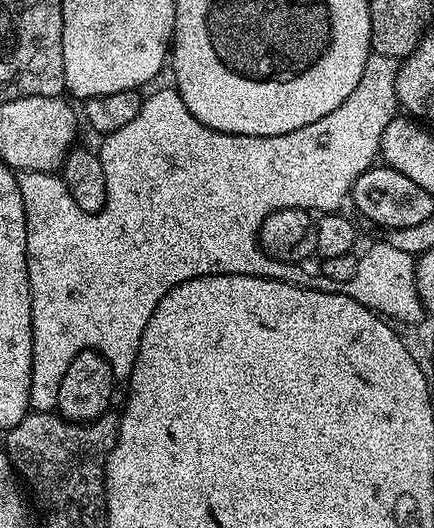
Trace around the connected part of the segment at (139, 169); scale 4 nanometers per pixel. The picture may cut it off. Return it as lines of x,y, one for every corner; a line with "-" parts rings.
372,52
365,62
365,70
361,73
361,82
357,82
357,90
337,106
325,118
317,118
317,122
309,122
309,126
301,126
301,130
293,130
289,134
277,134
276,136
234,136
232,132
218,132
193,118
185,106
185,102
179,97
174,87
159,88
150,97
144,99
141,106
141,114
132,118
121,130
113,130
102,137
103,145
97,148
101,167
105,174
105,190
107,201
104,208
91,216
79,216
79,212
67,212
67,208
31,208
31,172
19,172
19,199
25,206
25,214
31,212
31,247
27,249
27,290
29,293
29,305
31,308
31,329
33,330
33,358
31,359
31,381
29,382
29,402
36,412
49,412
58,405
59,383
69,370
69,362
77,358
79,352
94,350
101,352
111,363
111,369
116,381
127,382
131,379
131,371
137,358
137,350
141,346
141,334
145,334
145,326
149,318
153,318
153,310
157,310
157,302
169,294
181,282
189,282
198,276
220,276
221,274
241,274
242,276
266,276
272,280
285,280
288,284
298,284
309,288
316,288
318,292
330,292
333,285
329,278
322,274
310,276
303,264
286,264
284,260
276,260
267,255
259,242
259,231
263,220
269,214
286,208
305,208
315,214
339,212
342,204
348,203
351,188
357,182
357,178
364,170
376,163
381,152
385,126
394,120
397,109
400,107
397,98
397,74
400,61
389,58
385,54

